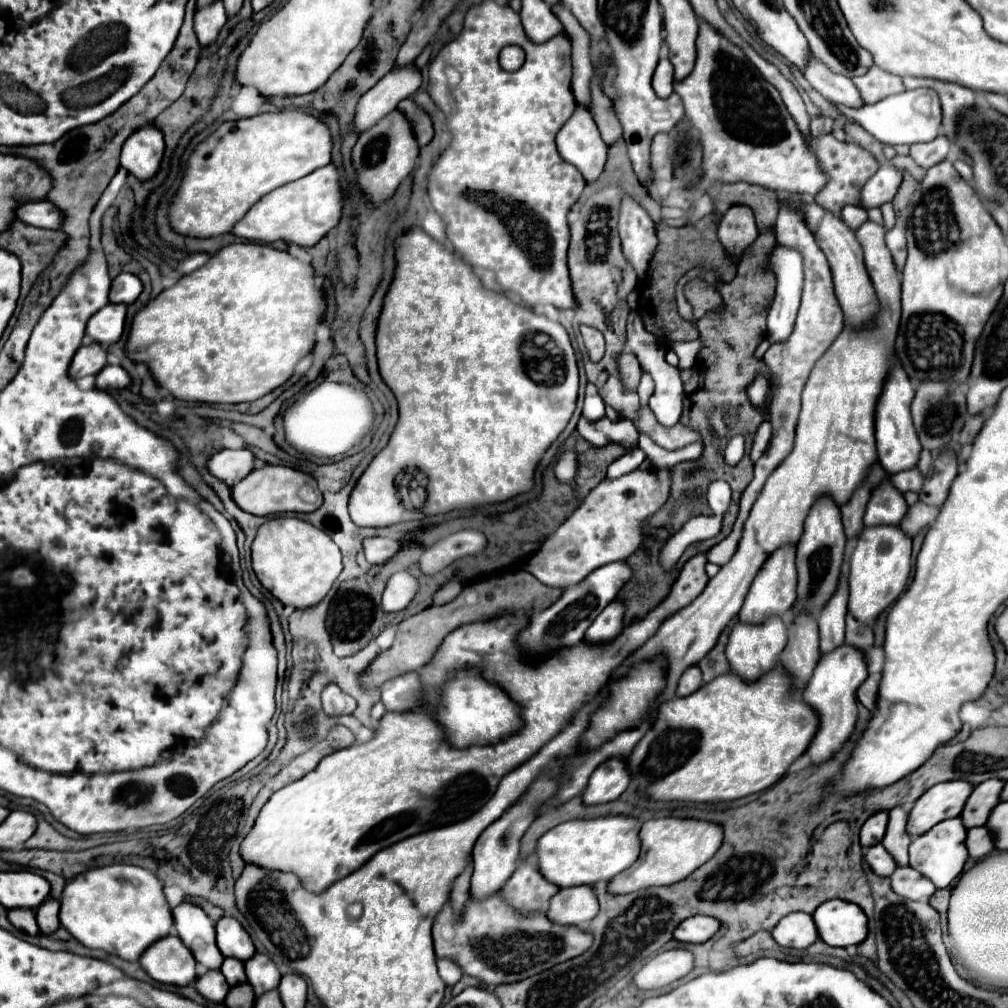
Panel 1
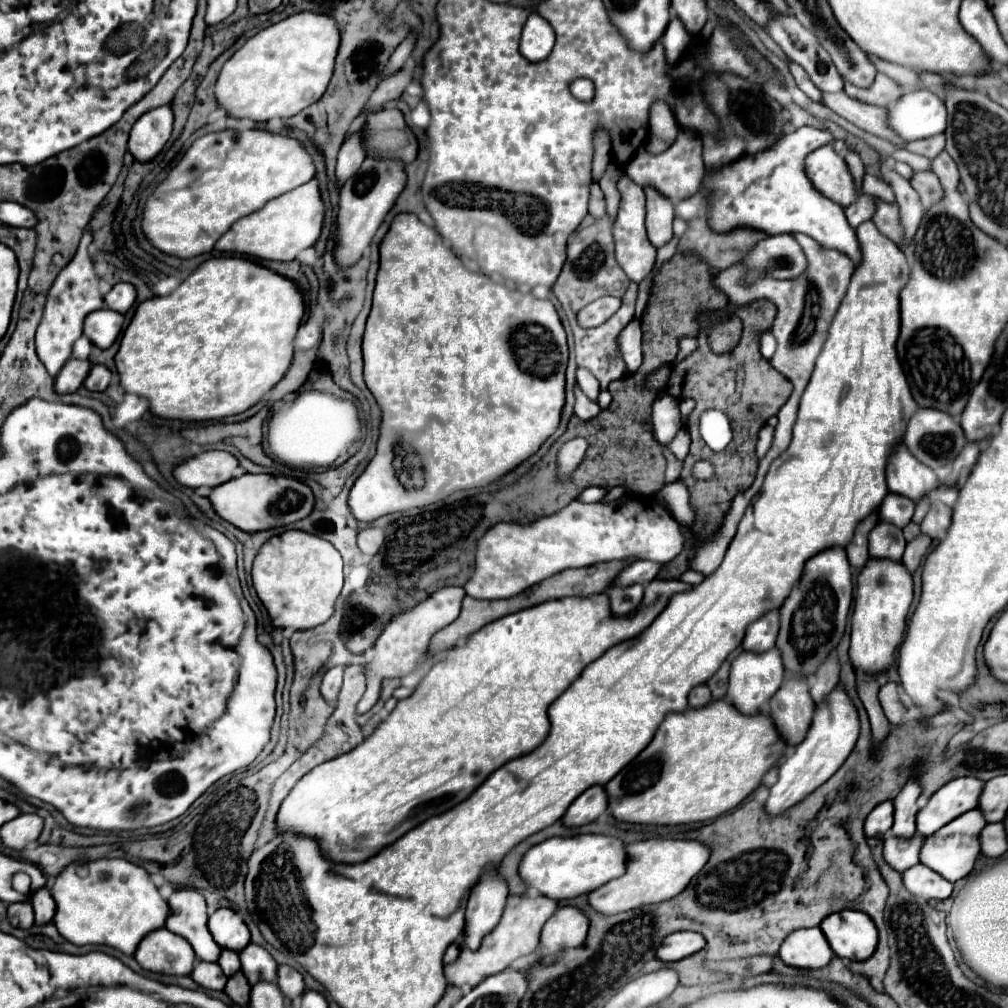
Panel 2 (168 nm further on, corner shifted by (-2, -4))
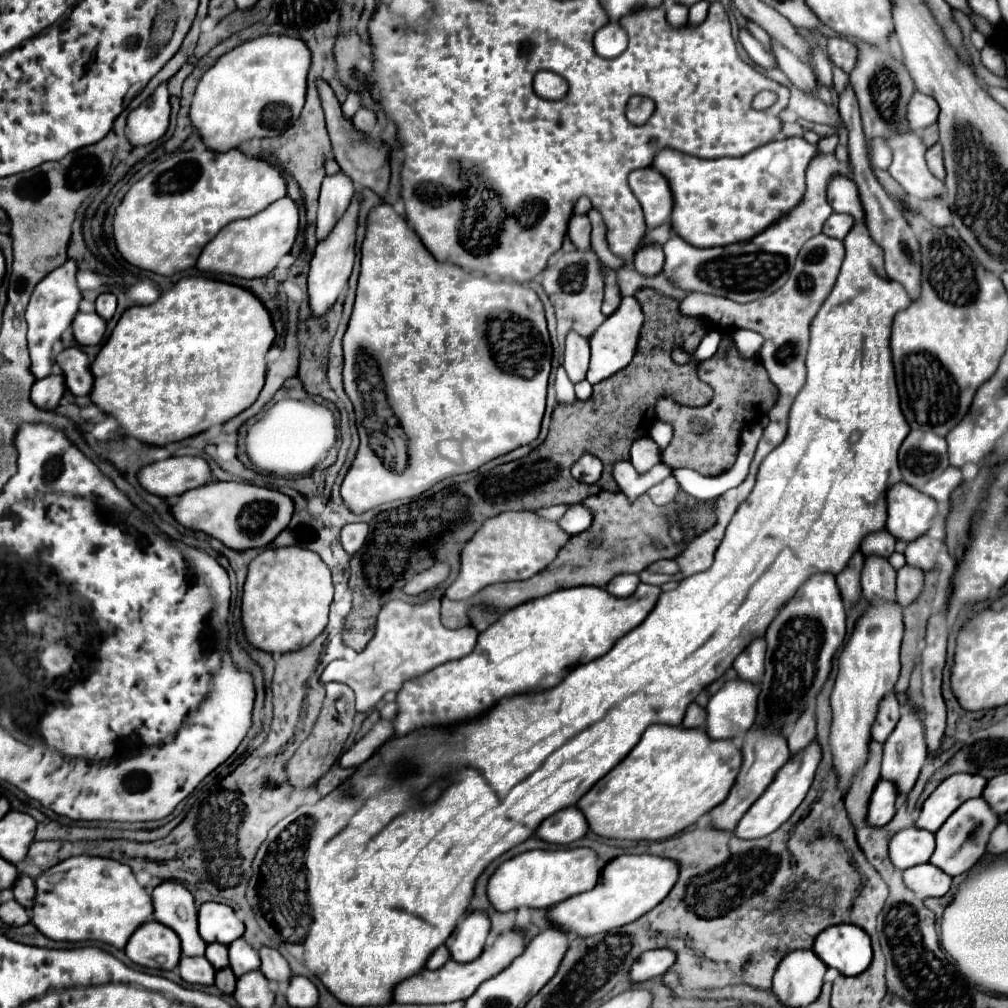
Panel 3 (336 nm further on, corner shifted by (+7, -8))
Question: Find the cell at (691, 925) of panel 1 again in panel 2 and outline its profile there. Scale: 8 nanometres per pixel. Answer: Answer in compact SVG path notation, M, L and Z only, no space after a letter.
M676 931L676 933L668 935L662 941L662 945L658 947L656 955L662 961L678 961L682 957L698 953L704 947L706 947L704 935L700 935L696 931Z

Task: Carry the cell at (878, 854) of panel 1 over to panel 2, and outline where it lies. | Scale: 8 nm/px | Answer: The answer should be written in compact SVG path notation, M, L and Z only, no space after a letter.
M890 835L884 837L884 861L894 871L906 871L908 867L914 867L918 861L918 851L922 847L922 837L914 839L894 839Z

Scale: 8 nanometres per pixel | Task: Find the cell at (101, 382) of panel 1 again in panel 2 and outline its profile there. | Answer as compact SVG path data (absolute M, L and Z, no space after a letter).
M92 365L86 381L84 381L84 387L90 389L90 391L104 391L108 385L110 385L110 379L112 379L112 373L108 367L104 365Z

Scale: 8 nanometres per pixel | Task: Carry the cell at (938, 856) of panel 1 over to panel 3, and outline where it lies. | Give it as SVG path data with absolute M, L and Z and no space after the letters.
M983 797L969 799L969 803L961 805L947 819L945 827L941 827L941 831L937 831L937 847L935 847L935 853L931 857L931 863L937 867L943 867L943 871L951 877L965 873L981 859L981 855L985 853L989 835L993 833L993 829L999 823L1001 823L1001 817L989 807L989 803Z

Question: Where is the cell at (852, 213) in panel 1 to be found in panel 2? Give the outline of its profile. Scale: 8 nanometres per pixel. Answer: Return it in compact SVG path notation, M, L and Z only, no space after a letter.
M848 151L845 156L845 161L849 167L849 170L853 176L857 191L861 190L862 181L865 174L864 165L857 153L854 151Z

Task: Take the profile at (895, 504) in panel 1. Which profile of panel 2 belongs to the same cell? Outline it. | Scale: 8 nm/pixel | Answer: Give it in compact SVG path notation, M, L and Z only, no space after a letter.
M878 521L876 527L870 531L868 541L870 541L870 557L888 557L894 561L902 559L906 539L902 529L894 527L892 523Z

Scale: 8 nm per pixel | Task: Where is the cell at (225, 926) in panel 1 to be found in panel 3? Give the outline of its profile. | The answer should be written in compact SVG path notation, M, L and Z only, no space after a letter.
M203 903L199 907L199 935L207 943L233 943L243 935L245 927L235 917L233 909L223 903Z

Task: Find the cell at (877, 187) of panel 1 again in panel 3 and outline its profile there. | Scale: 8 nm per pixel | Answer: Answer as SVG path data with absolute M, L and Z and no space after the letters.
M831 213L831 217L823 225L823 233L833 239L843 239L847 235L847 231L853 227L853 223L855 223L853 217L849 217L845 213Z

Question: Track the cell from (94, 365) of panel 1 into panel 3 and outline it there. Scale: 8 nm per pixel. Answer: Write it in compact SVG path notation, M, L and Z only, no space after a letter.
M49 375L49 377L33 383L31 401L37 403L37 407L43 411L53 411L59 405L63 391L65 391L65 383L63 383L61 375Z

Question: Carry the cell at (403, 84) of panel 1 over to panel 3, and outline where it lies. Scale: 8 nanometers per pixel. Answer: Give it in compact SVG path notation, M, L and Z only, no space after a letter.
M337 173L333 177L325 177L319 195L319 209L317 209L317 241L323 241L335 227L335 223L347 211L355 187L351 179Z

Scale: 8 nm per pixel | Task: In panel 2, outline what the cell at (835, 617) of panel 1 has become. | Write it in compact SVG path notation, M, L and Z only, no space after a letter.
M828 655L824 663L818 665L812 685L810 685L810 695L814 701L822 701L826 699L826 695L830 693L830 689L834 689L834 685L840 681L840 663L836 655Z

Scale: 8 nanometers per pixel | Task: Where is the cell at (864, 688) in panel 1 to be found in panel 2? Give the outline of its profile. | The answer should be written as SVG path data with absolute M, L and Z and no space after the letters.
M886 681L886 683L880 687L878 701L880 701L880 705L882 705L882 709L884 709L884 713L886 713L886 717L888 717L890 723L894 723L894 725L902 723L904 713L906 713L906 707L904 707L902 701L900 701L896 683Z

